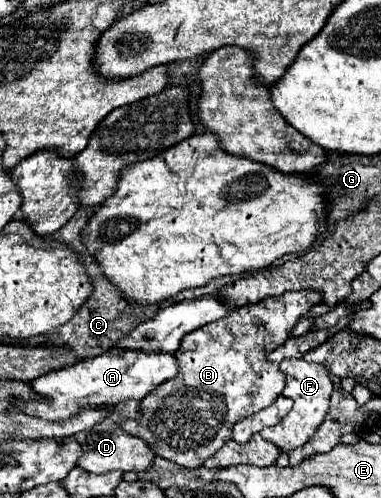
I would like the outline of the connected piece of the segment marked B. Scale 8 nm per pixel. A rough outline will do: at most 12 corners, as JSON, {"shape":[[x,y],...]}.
{"shape":[[302,289],[184,335],[180,375],[120,427],[194,469],[268,407],[268,349],[312,329]]}

